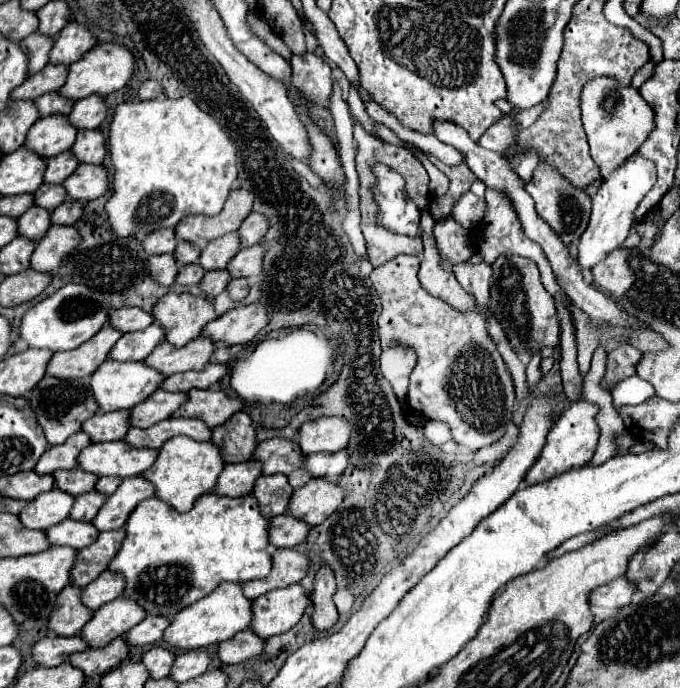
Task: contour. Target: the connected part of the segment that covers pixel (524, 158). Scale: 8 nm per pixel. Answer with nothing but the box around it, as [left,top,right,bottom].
[516,150,539,182]

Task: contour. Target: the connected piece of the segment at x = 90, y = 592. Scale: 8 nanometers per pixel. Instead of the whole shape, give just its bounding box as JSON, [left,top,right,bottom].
[81,570,123,610]

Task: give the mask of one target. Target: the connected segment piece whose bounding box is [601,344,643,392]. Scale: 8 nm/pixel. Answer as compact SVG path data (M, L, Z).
M621 344L619 348L611 350L609 360L607 360L607 370L601 380L601 388L611 392L621 380L625 380L627 376L633 376L641 356L643 354L639 354L639 350L635 350L633 346L627 346L627 344Z

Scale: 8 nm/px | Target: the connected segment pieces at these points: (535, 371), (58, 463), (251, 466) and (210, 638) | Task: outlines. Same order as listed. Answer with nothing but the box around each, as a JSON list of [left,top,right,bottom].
[[527,354,541,390],[35,432,91,474],[215,460,261,496],[163,582,251,650]]

